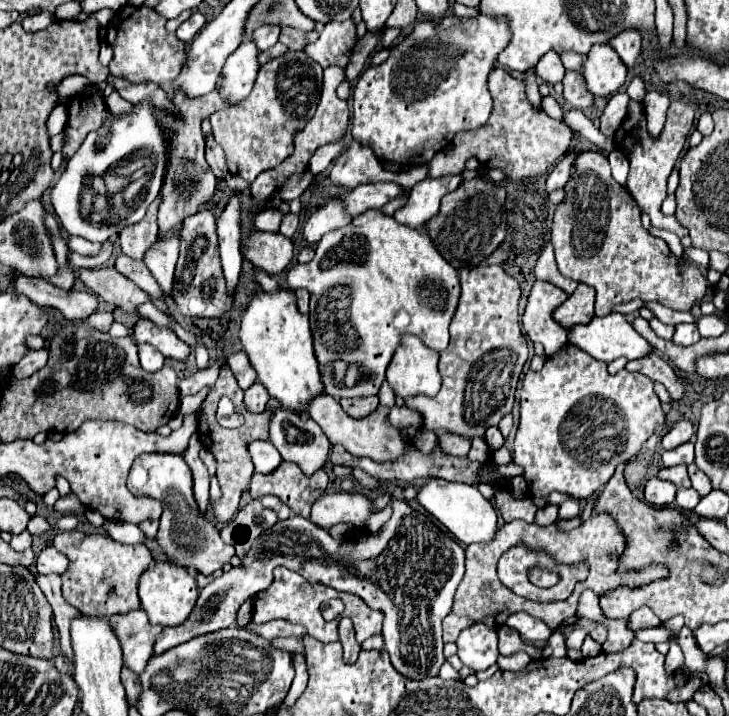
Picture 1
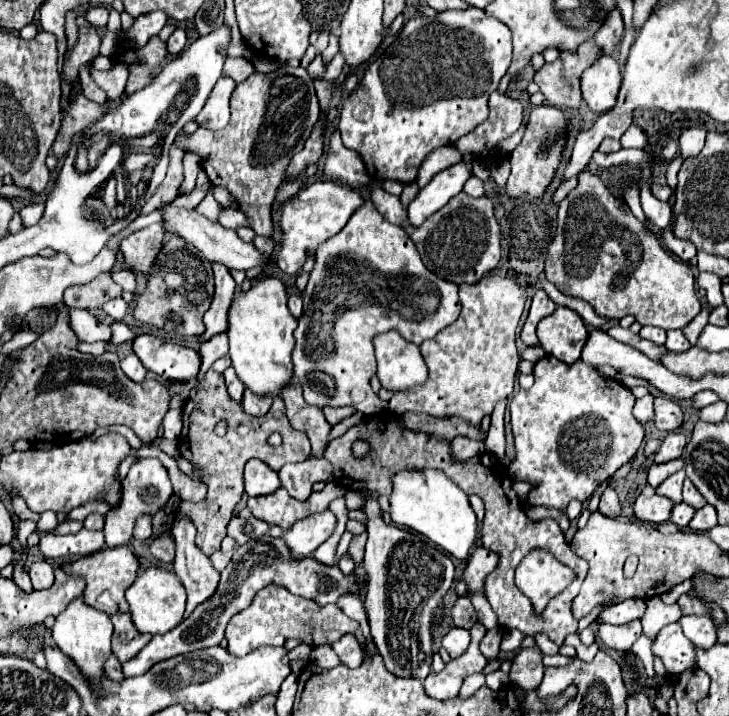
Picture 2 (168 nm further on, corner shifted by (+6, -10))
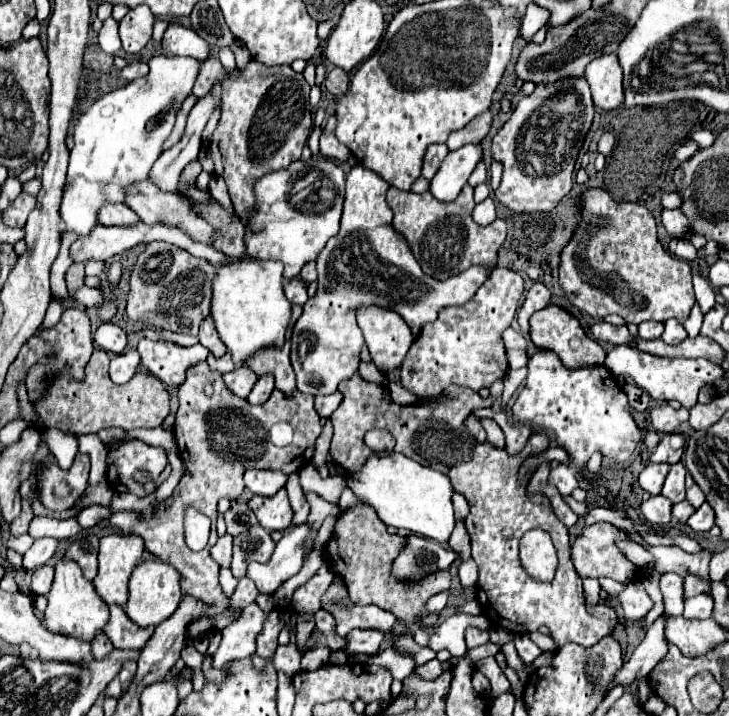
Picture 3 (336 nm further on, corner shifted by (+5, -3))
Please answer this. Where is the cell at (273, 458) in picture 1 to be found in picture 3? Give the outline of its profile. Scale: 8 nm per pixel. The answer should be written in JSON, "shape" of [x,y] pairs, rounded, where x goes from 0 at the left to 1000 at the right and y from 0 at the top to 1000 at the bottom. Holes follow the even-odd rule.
{"shape":[[[340,655],[335,661],[335,675],[348,691],[370,694],[381,683],[392,677],[392,663],[384,658],[357,658],[357,655]]]}

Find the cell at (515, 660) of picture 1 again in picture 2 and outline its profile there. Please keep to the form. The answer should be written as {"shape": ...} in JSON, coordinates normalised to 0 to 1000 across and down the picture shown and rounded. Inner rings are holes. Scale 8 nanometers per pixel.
{"shape":[[[728,902],[728,905],[717,905],[712,908],[712,913],[706,916],[706,922],[701,925],[701,939],[698,947],[712,953],[720,964],[734,964],[737,955],[742,955],[742,944],[745,944],[745,927],[742,927],[742,908],[739,902]]]}

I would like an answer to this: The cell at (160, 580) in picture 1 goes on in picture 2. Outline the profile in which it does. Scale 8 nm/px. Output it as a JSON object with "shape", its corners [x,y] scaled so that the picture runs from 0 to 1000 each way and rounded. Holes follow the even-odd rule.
{"shape":[[[207,791],[193,804],[188,804],[188,810],[180,816],[180,821],[174,824],[174,841],[177,841],[177,855],[182,863],[182,872],[191,883],[226,885],[251,866],[254,821],[237,799]]]}

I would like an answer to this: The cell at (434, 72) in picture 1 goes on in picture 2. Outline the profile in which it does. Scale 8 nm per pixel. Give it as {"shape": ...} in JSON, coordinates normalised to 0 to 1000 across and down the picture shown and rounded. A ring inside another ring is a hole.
{"shape":[[[638,11],[638,14],[610,14],[610,17],[602,17],[597,25],[586,25],[586,22],[572,22],[567,28],[561,28],[553,42],[545,47],[545,53],[536,59],[536,64],[517,81],[506,89],[506,95],[501,98],[501,106],[498,112],[492,115],[492,120],[487,123],[487,128],[471,142],[468,148],[468,159],[465,159],[465,184],[468,184],[468,193],[471,193],[471,201],[481,209],[487,209],[498,226],[501,226],[501,235],[503,235],[503,243],[512,249],[512,251],[545,251],[550,257],[561,257],[572,249],[572,237],[578,232],[578,226],[583,223],[583,218],[588,212],[594,212],[597,207],[605,207],[605,204],[616,204],[616,201],[624,201],[632,190],[643,187],[654,173],[665,170],[668,168],[668,159],[671,159],[671,151],[668,151],[668,140],[674,134],[674,128],[682,126],[687,109],[695,103],[695,95],[701,89],[701,45],[698,39],[684,31],[682,25],[676,22],[668,22],[663,14],[657,11]]]}

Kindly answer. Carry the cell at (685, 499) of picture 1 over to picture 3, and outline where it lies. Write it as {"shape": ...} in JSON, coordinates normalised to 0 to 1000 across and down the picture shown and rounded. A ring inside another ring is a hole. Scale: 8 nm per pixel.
{"shape":[[[933,700],[933,703],[927,703],[927,705],[922,708],[922,722],[925,722],[925,728],[933,730],[933,733],[938,733],[949,716],[952,716],[952,708],[949,708],[944,700]]]}

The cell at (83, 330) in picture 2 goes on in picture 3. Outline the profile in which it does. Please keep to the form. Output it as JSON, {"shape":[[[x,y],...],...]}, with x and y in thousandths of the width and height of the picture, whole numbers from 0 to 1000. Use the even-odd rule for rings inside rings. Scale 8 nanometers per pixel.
{"shape":[[[140,451],[134,457],[132,482],[148,493],[167,493],[173,485],[173,465],[156,451]]]}

